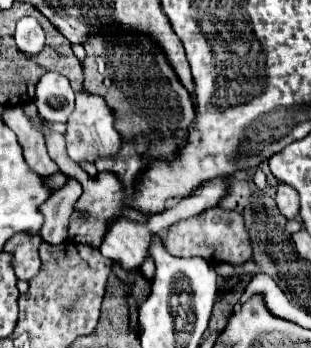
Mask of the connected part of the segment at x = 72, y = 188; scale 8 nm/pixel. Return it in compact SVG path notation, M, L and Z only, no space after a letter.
M69 180L61 190L53 192L41 206L39 212L43 216L43 226L39 234L49 244L61 244L67 240L69 218L75 208L75 202L81 198L83 188L77 180Z

